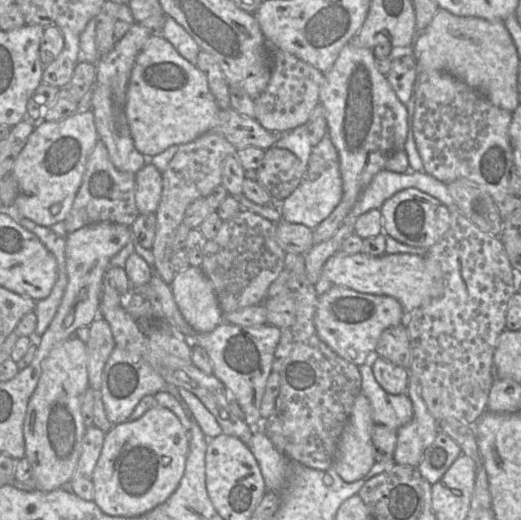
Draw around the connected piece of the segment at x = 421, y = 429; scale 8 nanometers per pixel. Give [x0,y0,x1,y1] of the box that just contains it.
[393,374,438,467]

